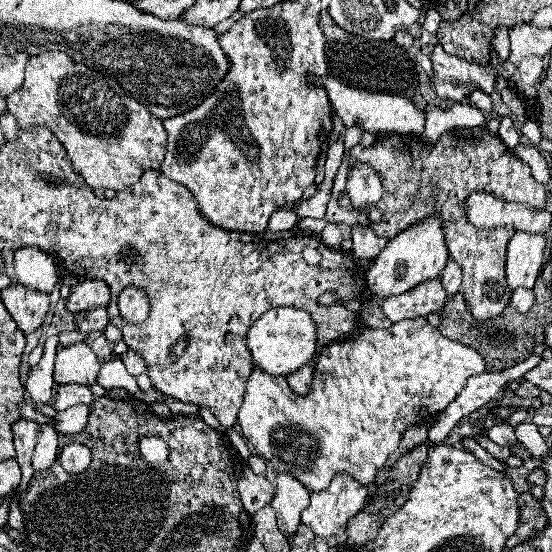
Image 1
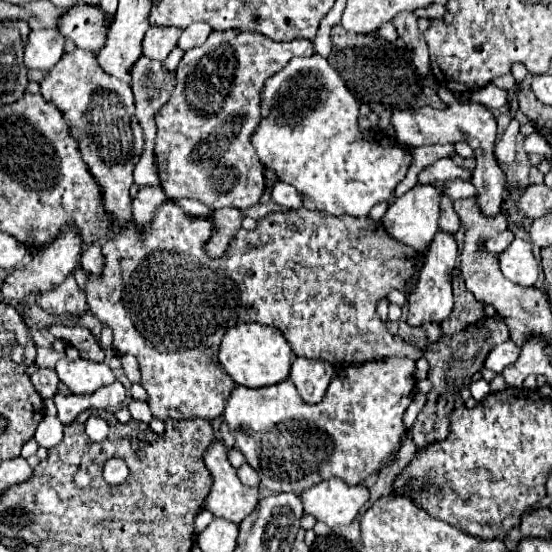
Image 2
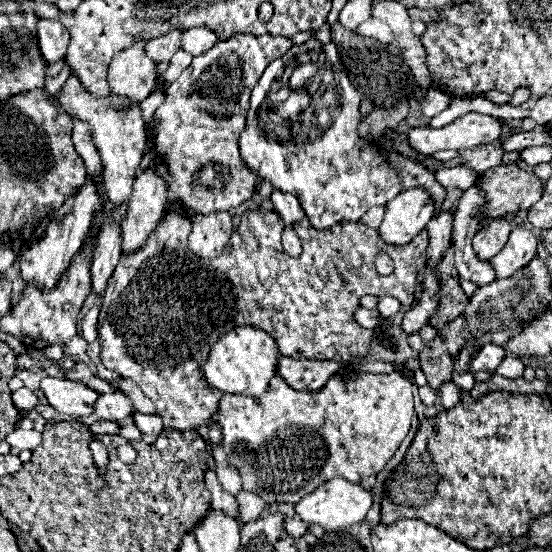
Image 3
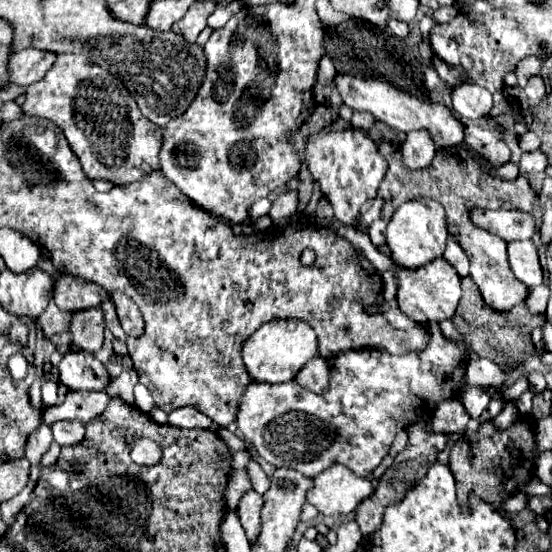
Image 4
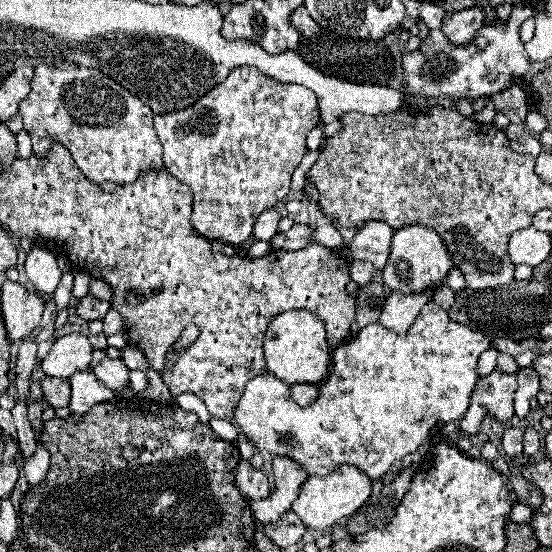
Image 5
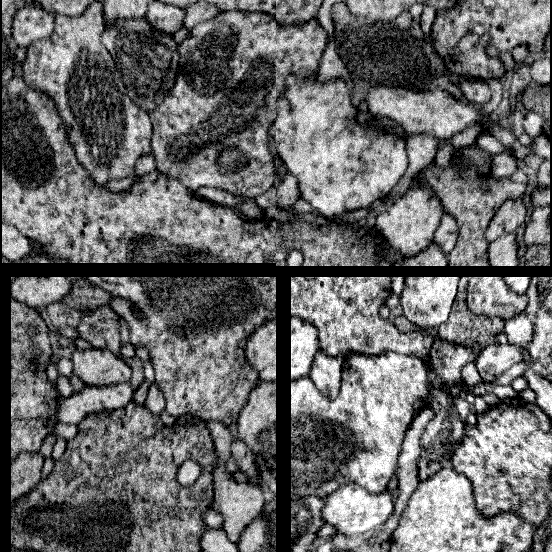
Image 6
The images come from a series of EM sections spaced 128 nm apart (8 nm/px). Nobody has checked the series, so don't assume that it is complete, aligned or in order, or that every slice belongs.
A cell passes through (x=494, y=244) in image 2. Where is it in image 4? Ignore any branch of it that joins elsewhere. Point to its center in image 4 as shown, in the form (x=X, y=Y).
(x=508, y=226)

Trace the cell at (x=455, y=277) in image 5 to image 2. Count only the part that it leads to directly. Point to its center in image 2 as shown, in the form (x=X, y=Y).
(x=449, y=220)

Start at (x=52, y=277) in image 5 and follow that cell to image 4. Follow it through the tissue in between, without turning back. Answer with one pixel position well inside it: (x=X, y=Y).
(x=18, y=253)

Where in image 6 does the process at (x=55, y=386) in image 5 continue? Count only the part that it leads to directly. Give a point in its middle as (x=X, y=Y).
(x=75, y=409)

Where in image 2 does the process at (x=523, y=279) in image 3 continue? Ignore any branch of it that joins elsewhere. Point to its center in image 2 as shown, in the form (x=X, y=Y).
(x=453, y=360)

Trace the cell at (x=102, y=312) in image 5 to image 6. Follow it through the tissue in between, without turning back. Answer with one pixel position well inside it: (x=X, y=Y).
(x=100, y=329)

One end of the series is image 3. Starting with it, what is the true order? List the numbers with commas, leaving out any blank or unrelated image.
3, 2, 6, 4, 1, 5

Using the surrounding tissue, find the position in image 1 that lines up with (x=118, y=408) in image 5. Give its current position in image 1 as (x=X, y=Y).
(x=123, y=409)

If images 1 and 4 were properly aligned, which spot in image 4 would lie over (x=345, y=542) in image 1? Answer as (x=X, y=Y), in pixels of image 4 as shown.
(x=346, y=526)

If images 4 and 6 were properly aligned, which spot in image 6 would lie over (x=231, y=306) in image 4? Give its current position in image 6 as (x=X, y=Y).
(x=246, y=300)

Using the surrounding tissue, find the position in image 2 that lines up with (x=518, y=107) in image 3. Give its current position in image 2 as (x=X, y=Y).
(x=512, y=97)

